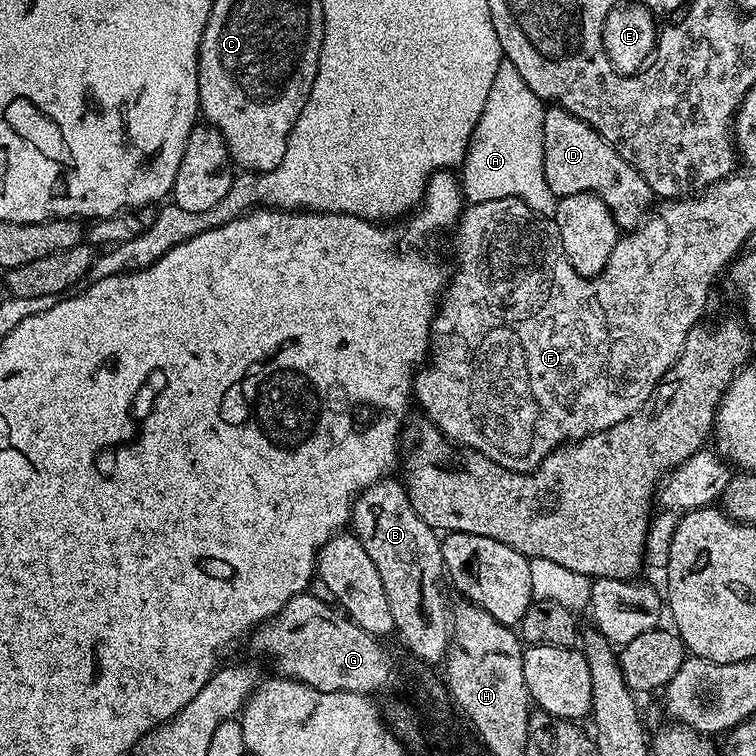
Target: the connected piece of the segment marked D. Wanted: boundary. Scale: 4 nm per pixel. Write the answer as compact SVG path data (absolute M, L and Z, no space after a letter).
M559 106L545 107L544 114L545 178L553 194L559 198L592 192L606 202L617 229L631 230L641 223L649 211L648 203L654 200L654 193L642 174L638 174L638 170L634 170L634 166L630 166L626 158L622 158L618 150L582 118Z

